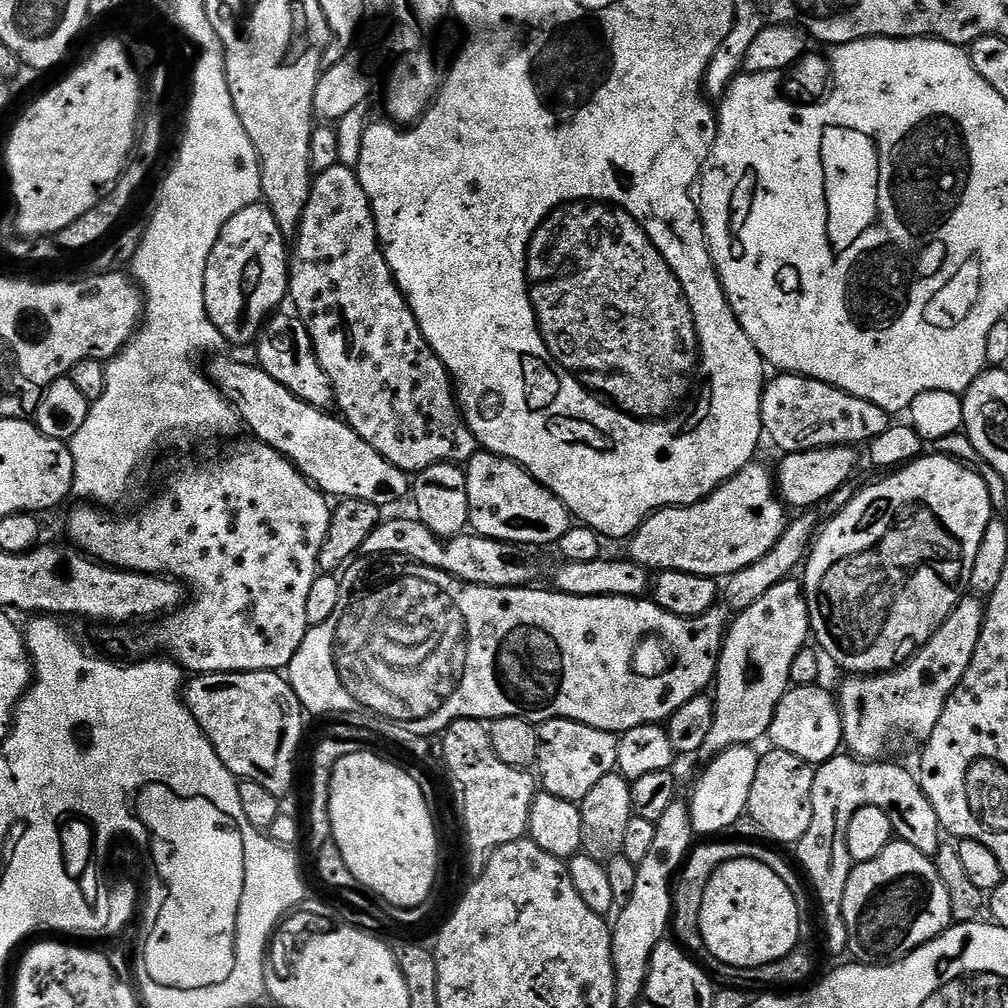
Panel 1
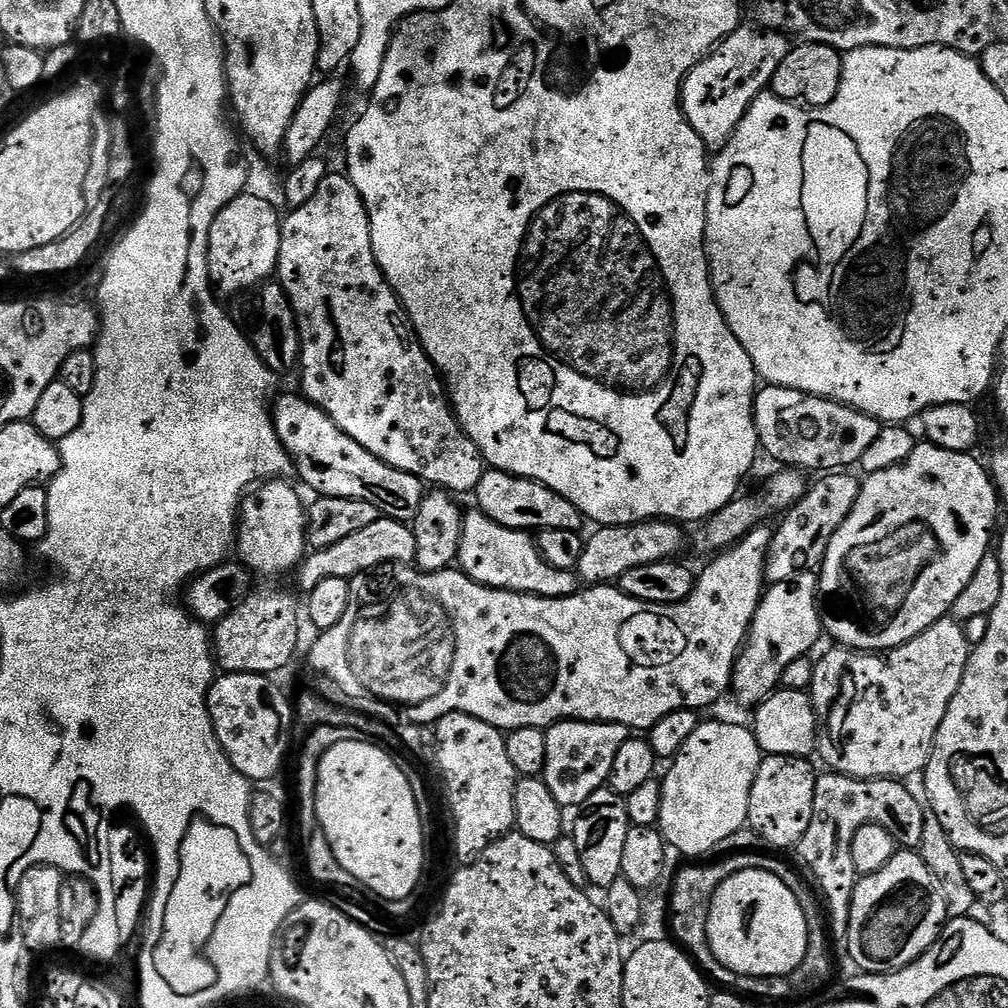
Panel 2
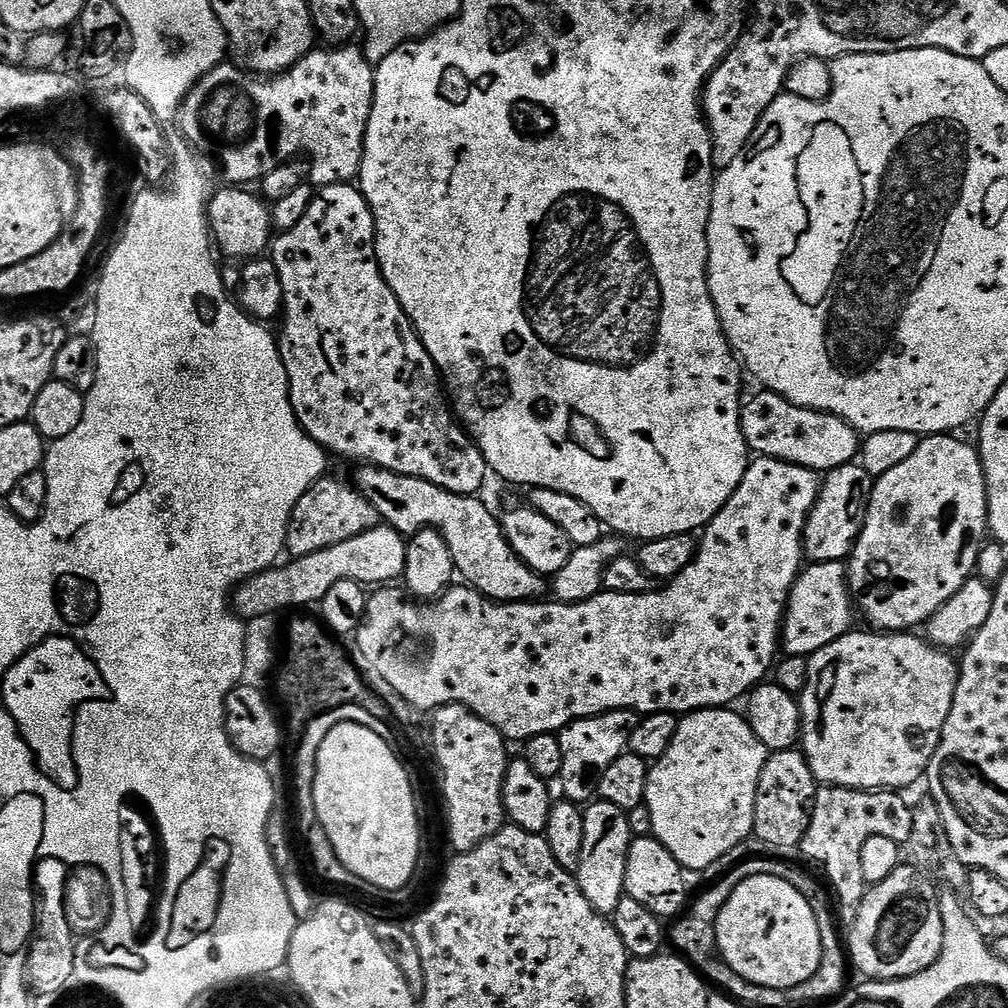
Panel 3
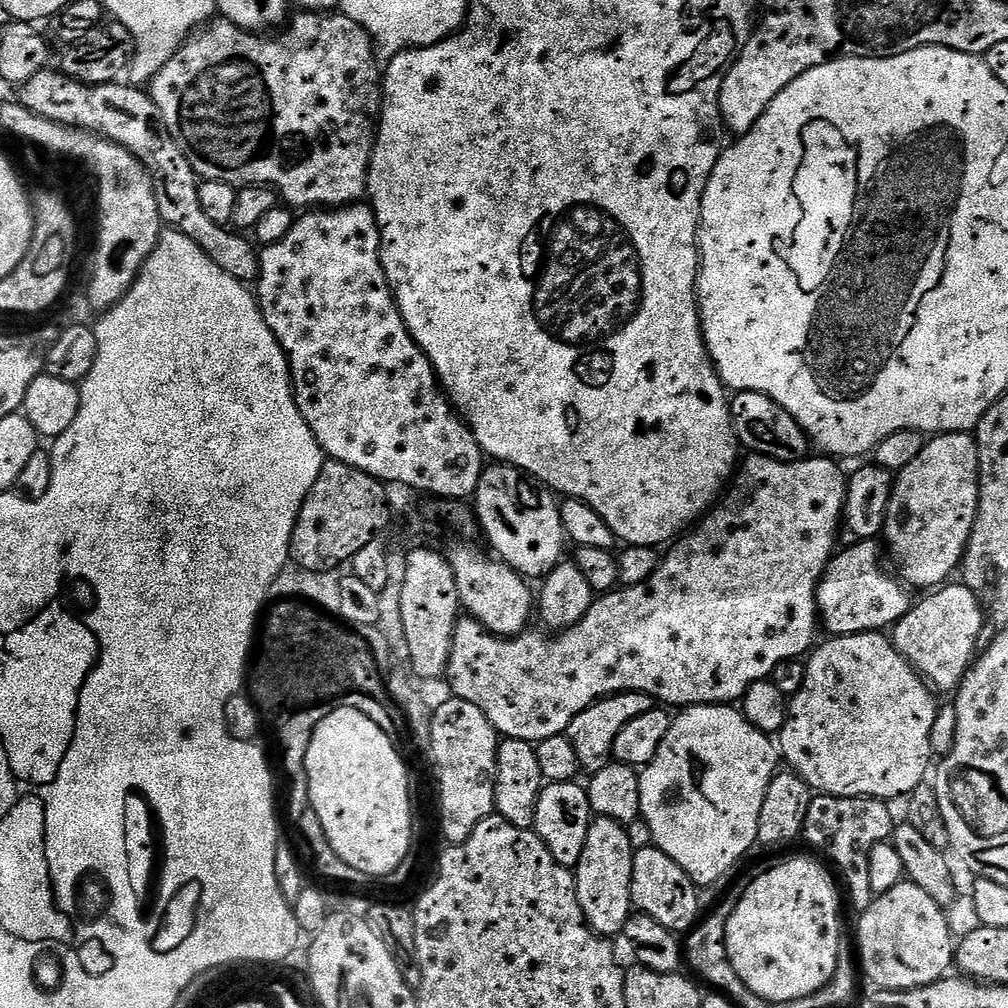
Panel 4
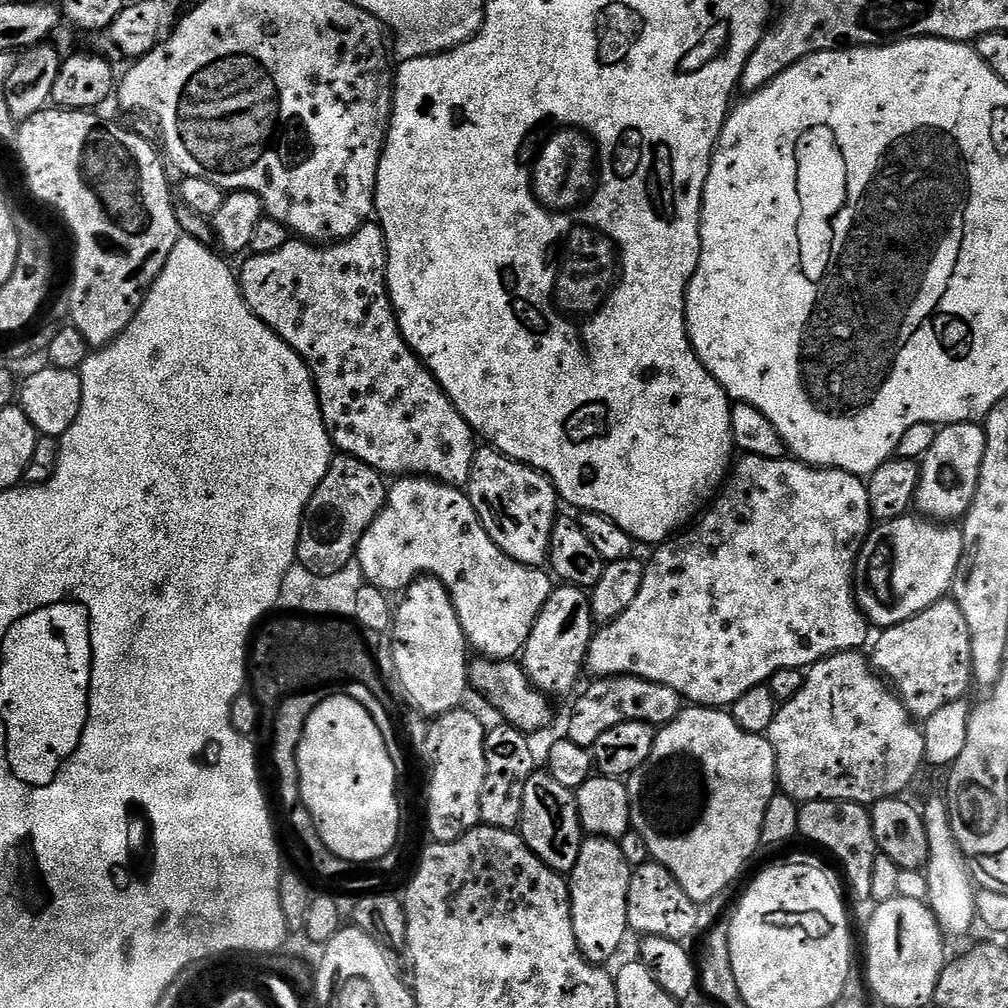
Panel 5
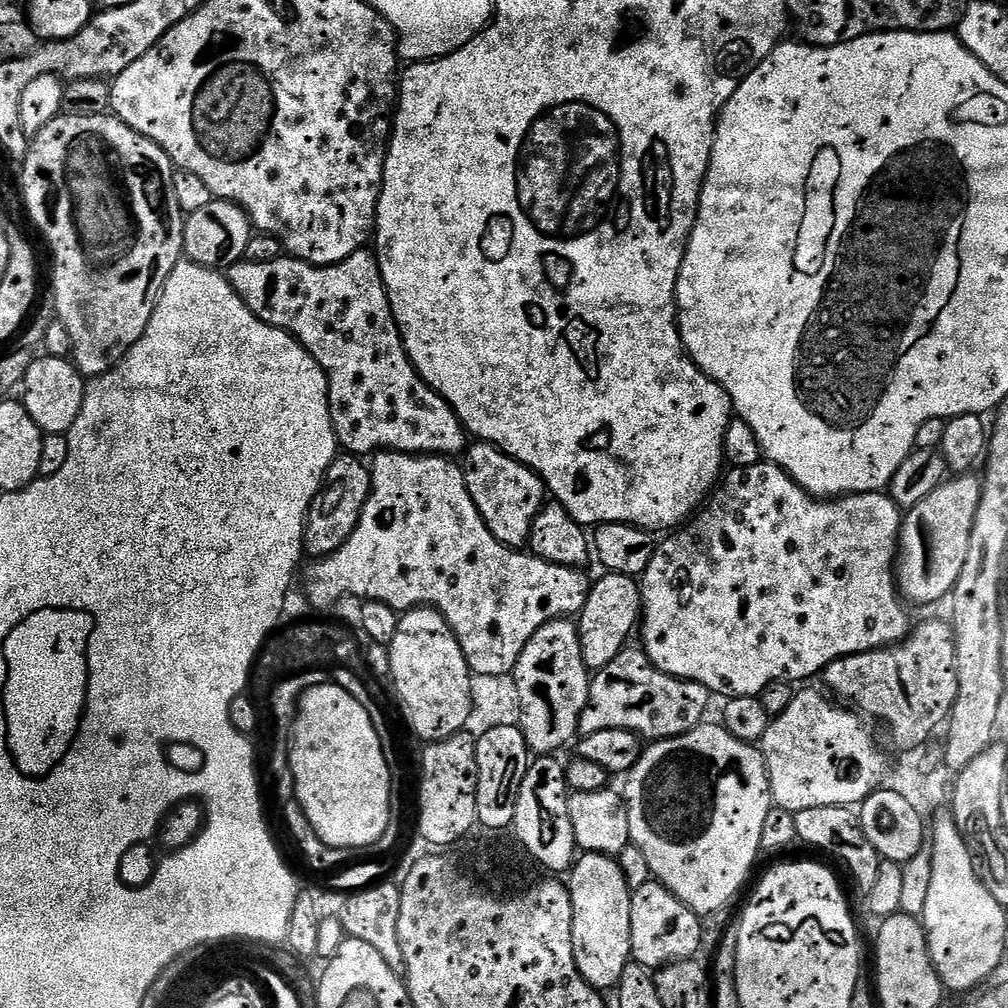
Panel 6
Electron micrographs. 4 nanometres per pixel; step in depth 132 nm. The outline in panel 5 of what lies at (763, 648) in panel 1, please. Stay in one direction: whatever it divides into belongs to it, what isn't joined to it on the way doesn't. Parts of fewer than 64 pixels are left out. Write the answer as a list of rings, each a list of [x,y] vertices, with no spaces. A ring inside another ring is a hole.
[[[916,514],[877,523],[868,533],[856,559],[856,574],[852,577],[856,605],[864,613],[864,619],[869,625],[876,627],[877,624],[877,629],[880,630],[893,628],[898,622],[914,618],[914,614],[926,610],[934,602],[945,599],[951,593],[954,574],[963,556],[964,533],[959,527],[945,526]]]

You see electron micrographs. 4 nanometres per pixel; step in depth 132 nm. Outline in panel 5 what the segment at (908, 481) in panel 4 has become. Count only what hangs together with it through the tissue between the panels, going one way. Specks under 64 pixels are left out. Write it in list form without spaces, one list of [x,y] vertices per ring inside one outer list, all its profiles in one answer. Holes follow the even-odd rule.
[[[979,423],[943,425],[920,464],[920,485],[914,501],[915,507],[920,507],[919,515],[933,522],[956,522],[964,517],[974,502],[985,454],[986,434]]]

